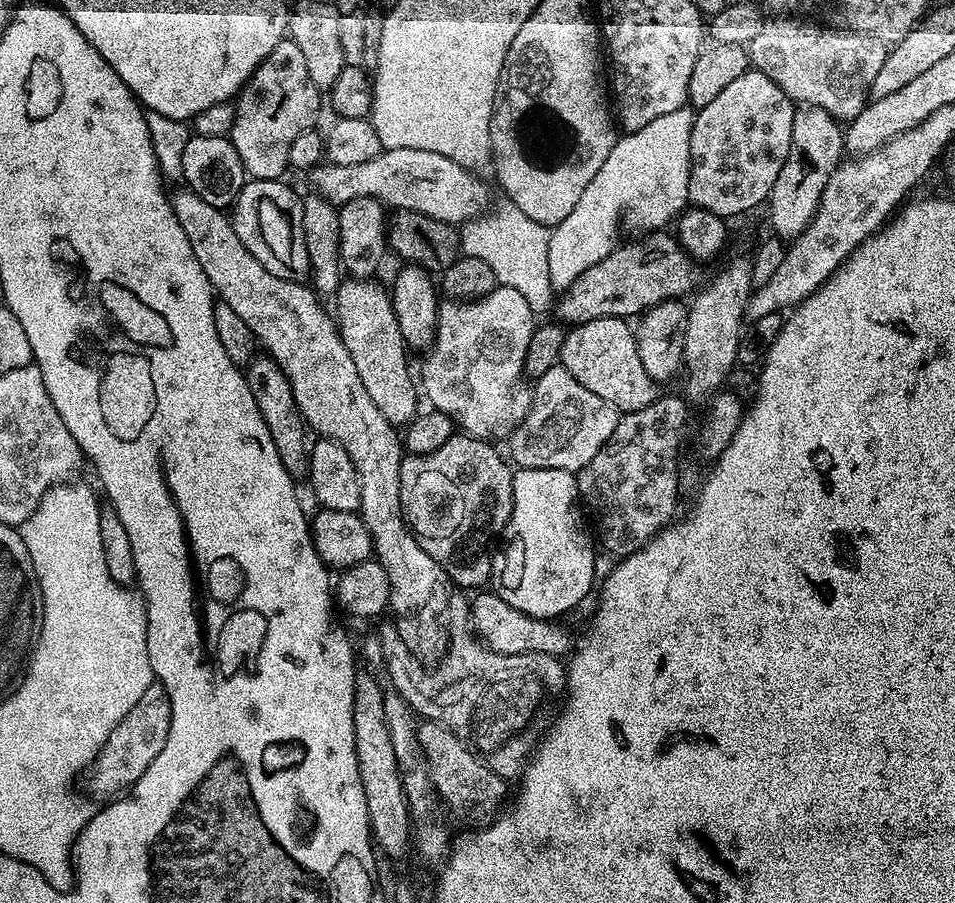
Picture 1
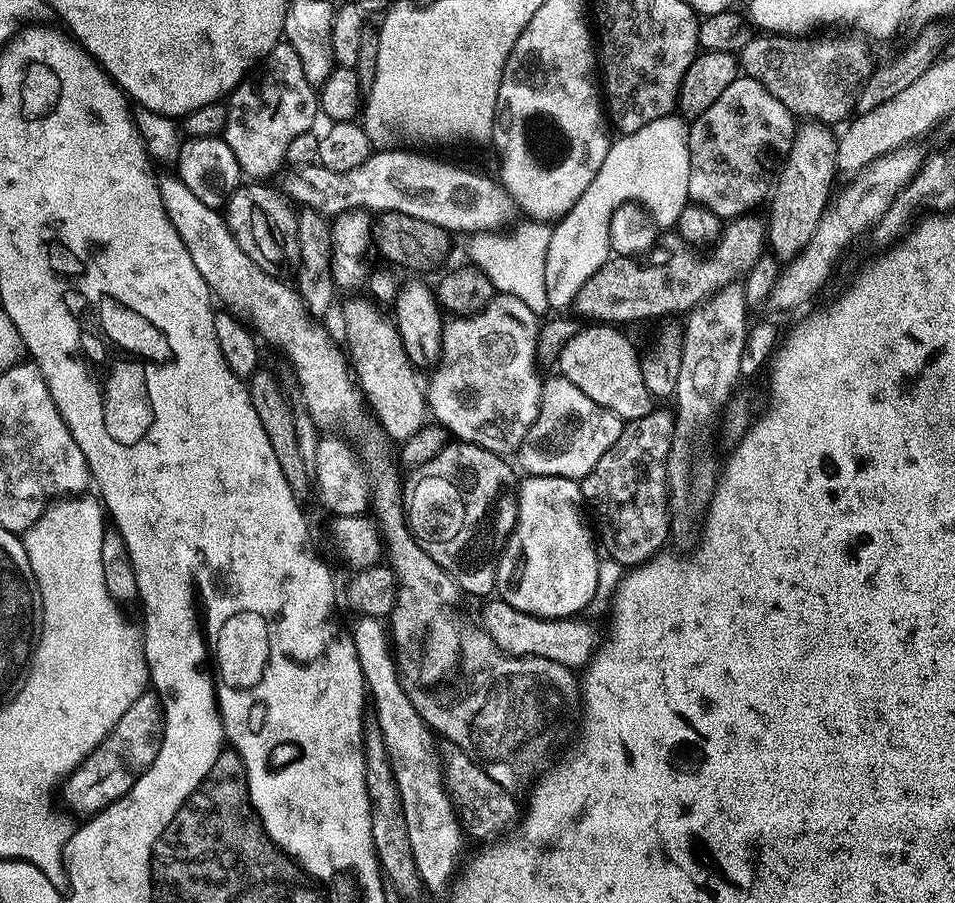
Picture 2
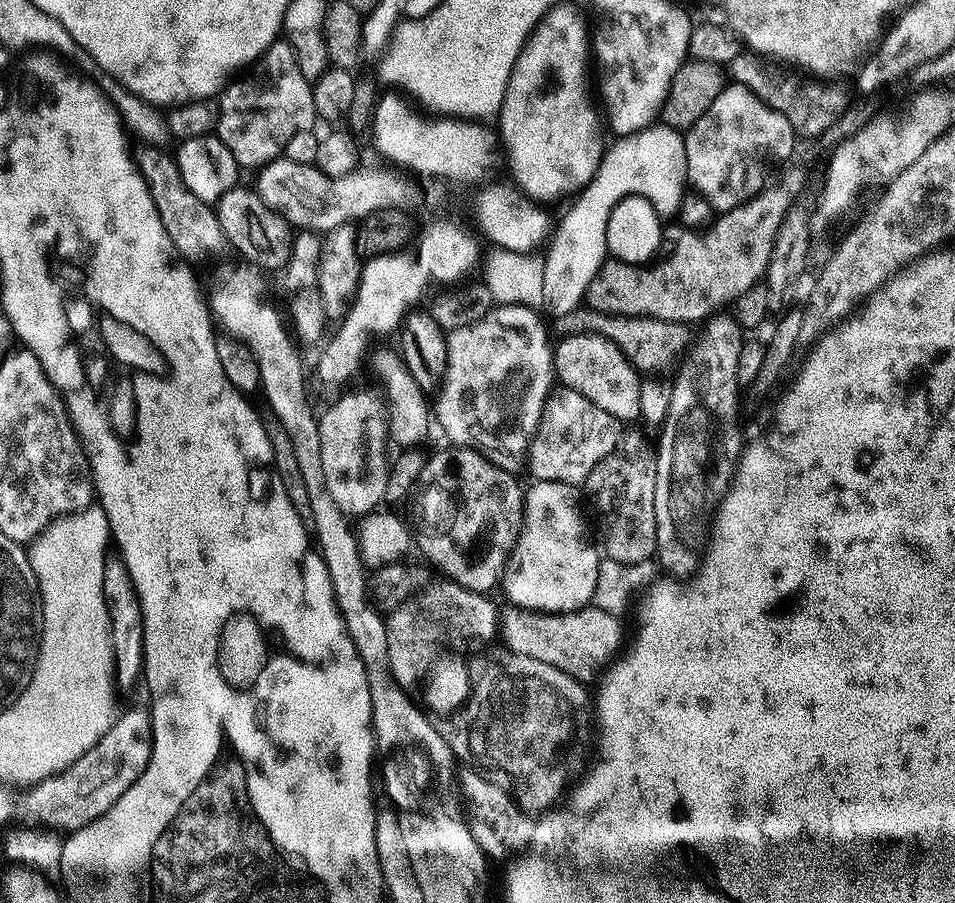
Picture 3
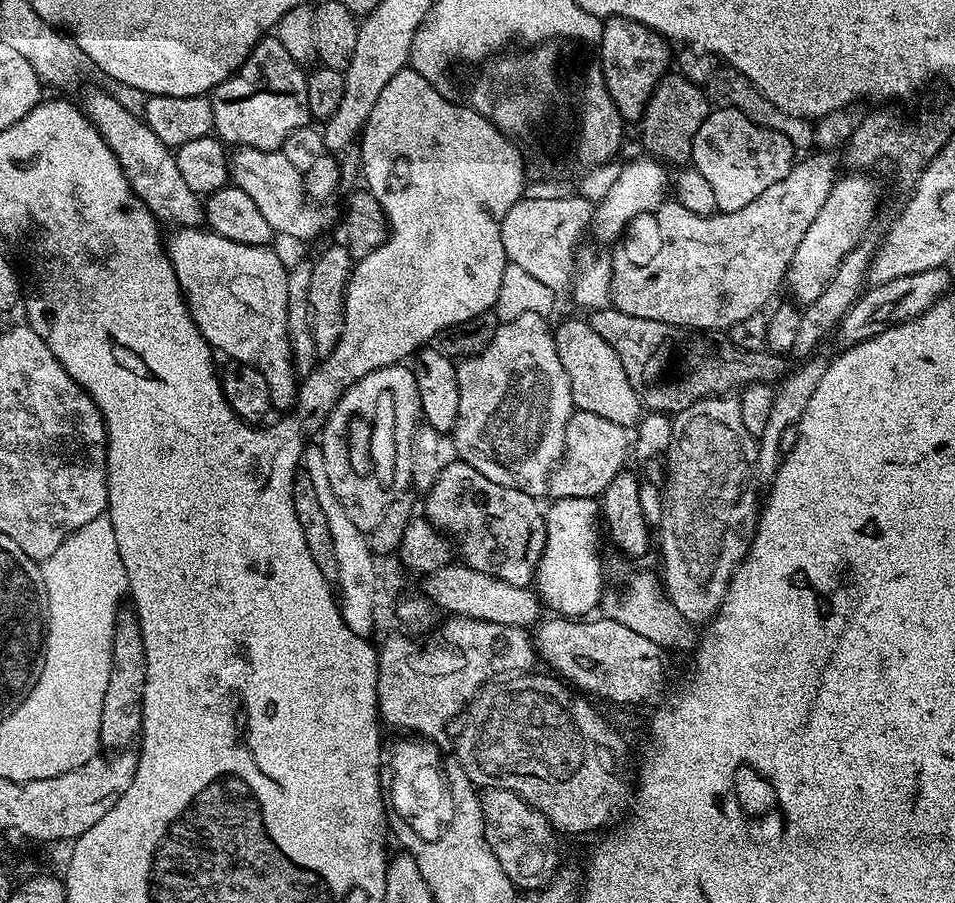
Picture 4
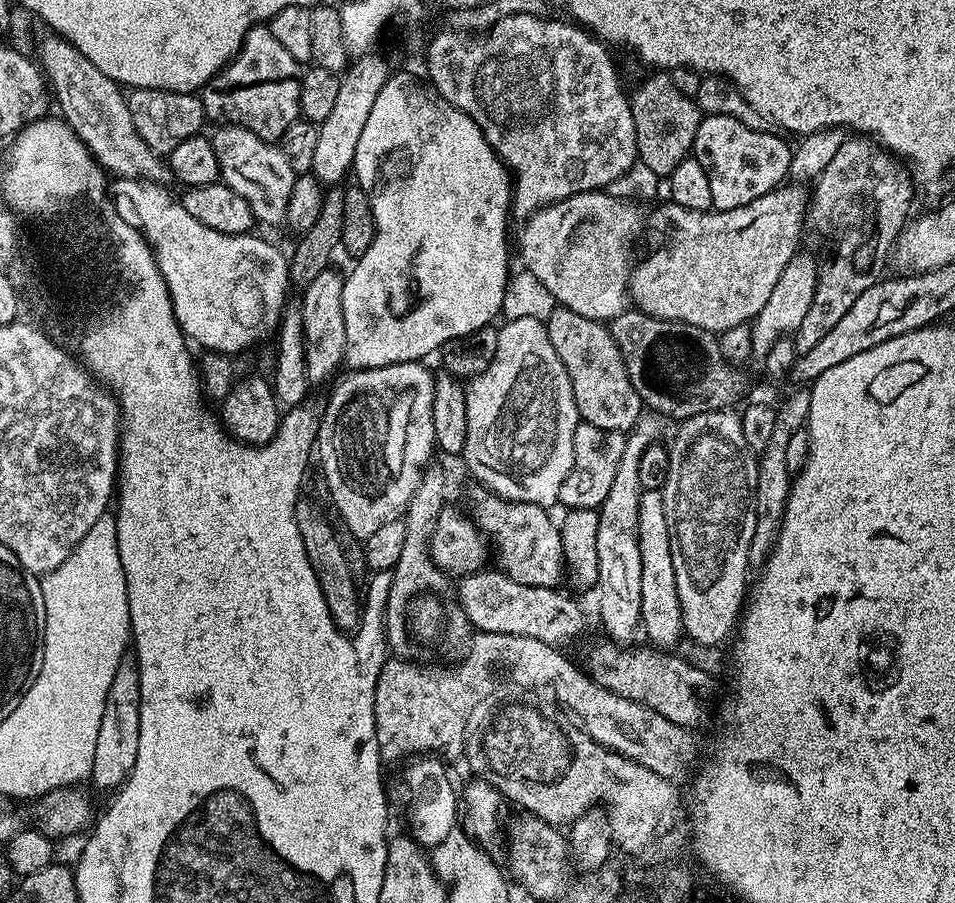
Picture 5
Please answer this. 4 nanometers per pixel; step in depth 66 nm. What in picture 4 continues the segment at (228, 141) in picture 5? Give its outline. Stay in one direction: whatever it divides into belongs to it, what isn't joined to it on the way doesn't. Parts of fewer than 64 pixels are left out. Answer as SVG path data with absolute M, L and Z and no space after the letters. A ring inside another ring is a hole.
M235 149L229 159L229 175L235 187L250 195L254 206L261 211L262 218L270 223L273 233L278 234L283 231L292 238L310 240L318 237L334 222L334 212L328 208L330 206L316 205L308 200L303 173L287 161L283 151Z

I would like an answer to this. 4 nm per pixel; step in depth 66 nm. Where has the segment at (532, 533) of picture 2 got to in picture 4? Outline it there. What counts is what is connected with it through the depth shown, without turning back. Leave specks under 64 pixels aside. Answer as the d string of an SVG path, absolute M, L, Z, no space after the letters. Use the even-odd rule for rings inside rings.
M556 498L551 501L552 505L547 505L544 512L544 549L540 555L540 561L536 567L536 574L534 577L534 591L545 605L548 604L553 608L553 613L559 614L564 618L584 618L589 615L588 612L600 600L600 591L604 588L604 576L600 573L600 536L596 533L596 520L598 524L598 504L593 498Z

